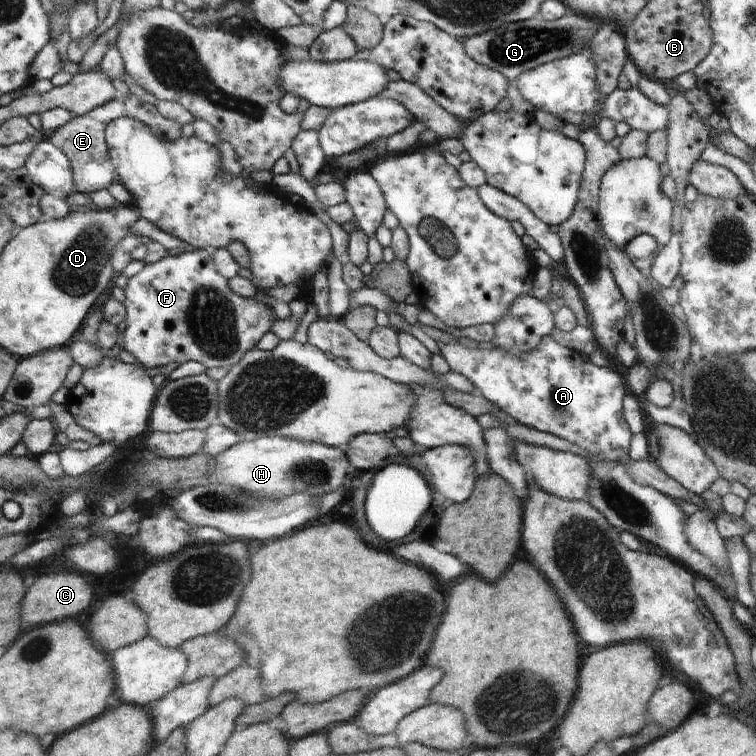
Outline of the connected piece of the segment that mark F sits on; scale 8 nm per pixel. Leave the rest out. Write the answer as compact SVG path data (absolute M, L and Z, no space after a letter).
M207 248L194 249L191 252L185 252L175 257L168 255L156 263L147 264L140 273L129 278L128 287L124 292L126 301L123 305L125 306L126 316L122 324L124 332L124 344L122 349L132 354L132 356L136 358L138 365L144 368L166 366L166 364L170 364L170 362L178 362L181 365L188 361L196 361L197 363L203 364L207 369L210 367L229 369L236 363L240 363L242 358L244 358L250 350L256 348L257 342L262 336L264 336L264 334L270 331L270 328L274 326L274 321L278 319L274 311L268 305L265 305L264 301L241 297L238 293L235 293L232 288L230 288L229 279L222 275L222 272L220 272L215 265L215 262L212 259L211 250L208 250Z

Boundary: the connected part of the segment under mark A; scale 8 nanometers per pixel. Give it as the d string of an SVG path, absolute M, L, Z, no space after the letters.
M546 335L544 340L538 344L538 348L529 351L522 350L522 354L512 356L509 355L509 350L503 353L496 349L478 349L477 346L467 347L458 341L438 341L437 345L451 370L465 376L476 387L476 391L482 394L487 401L493 403L496 408L508 413L513 419L527 427L553 434L581 448L580 455L586 457L593 466L591 500L588 503L594 505L598 512L606 516L614 528L637 536L652 548L656 548L660 555L670 556L672 561L710 579L730 598L736 598L735 583L729 568L722 571L712 562L711 558L698 552L688 542L683 529L683 522L687 516L679 506L674 504L673 498L658 492L658 489L638 484L627 471L632 432L624 420L622 410L622 398L626 394L624 378L622 378L623 371L594 365L589 355L564 347L549 335Z

